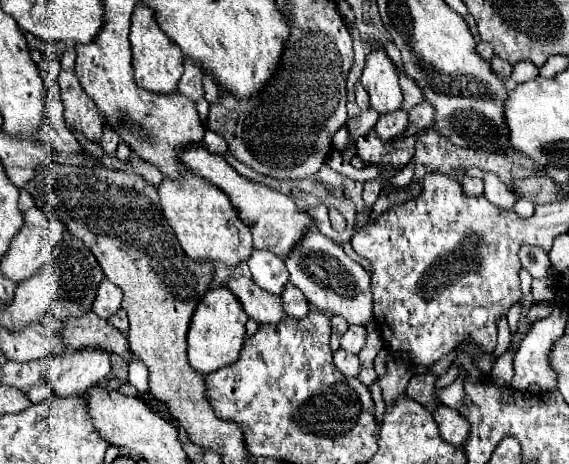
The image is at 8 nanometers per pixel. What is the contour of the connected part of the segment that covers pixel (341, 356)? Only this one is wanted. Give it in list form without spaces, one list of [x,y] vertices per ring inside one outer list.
[[[338,350],[338,352],[334,354],[334,364],[336,364],[336,368],[338,368],[344,376],[348,376],[348,378],[356,378],[356,376],[360,374],[360,370],[362,370],[358,356],[356,356],[356,354],[348,354],[348,352],[344,352],[344,350]]]

